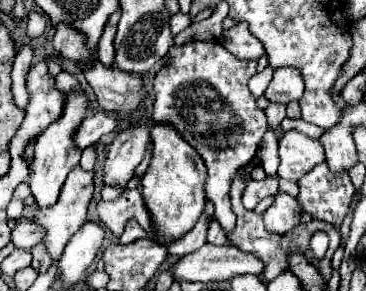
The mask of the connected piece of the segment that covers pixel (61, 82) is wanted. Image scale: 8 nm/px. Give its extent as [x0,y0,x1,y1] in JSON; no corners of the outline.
[56,70,82,92]

